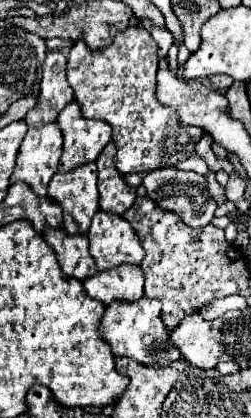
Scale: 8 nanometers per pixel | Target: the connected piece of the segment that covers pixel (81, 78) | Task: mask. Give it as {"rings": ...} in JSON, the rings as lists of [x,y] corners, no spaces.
{"rings":[[[131,25],[129,31],[111,29],[111,35],[113,43],[103,51],[91,51],[83,41],[77,41],[69,51],[67,81],[75,91],[83,117],[103,119],[111,125],[117,147],[115,167],[121,175],[147,173],[189,159],[203,137],[203,129],[183,125],[175,111],[157,101],[157,43],[139,25]]]}

